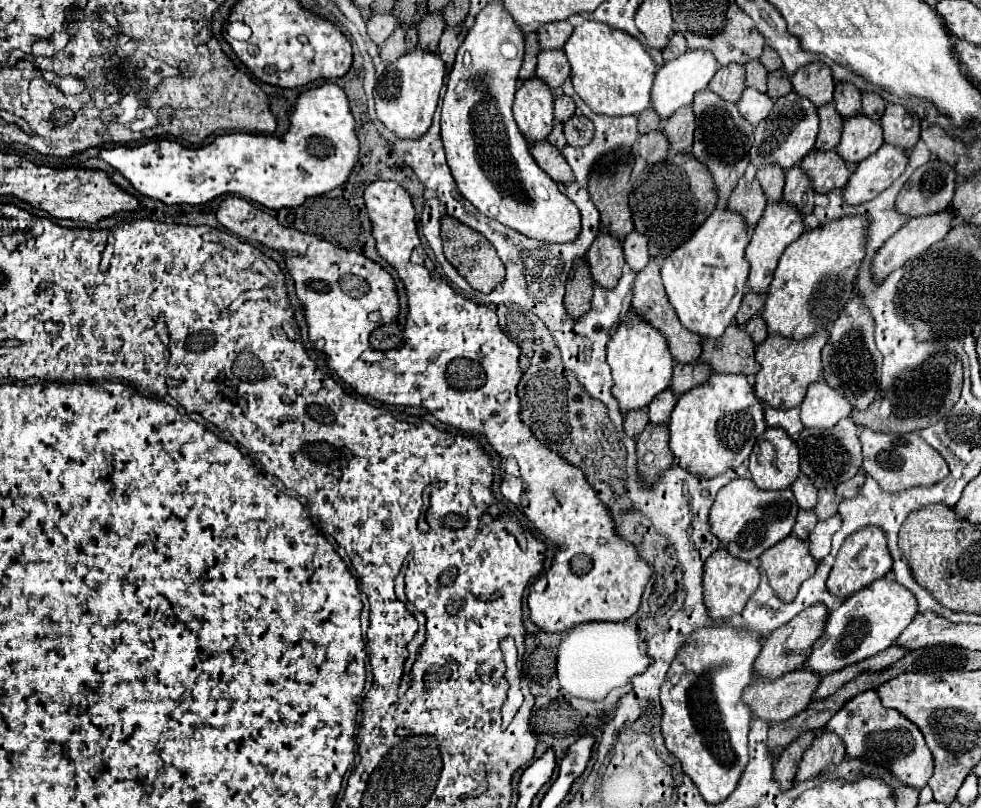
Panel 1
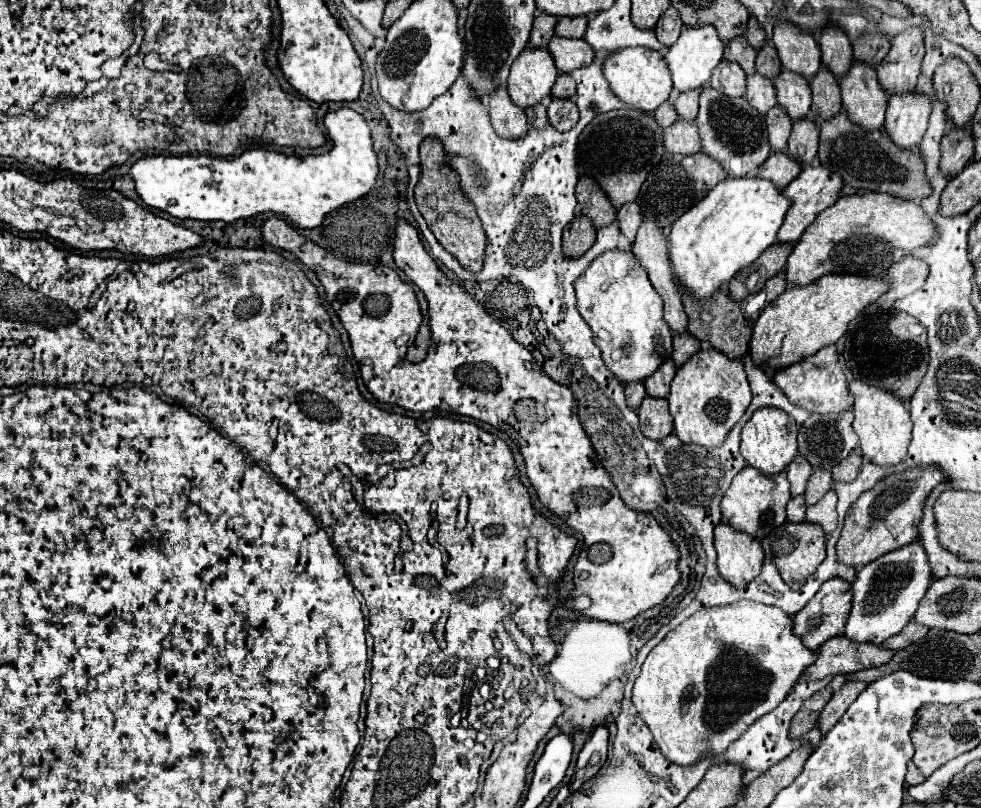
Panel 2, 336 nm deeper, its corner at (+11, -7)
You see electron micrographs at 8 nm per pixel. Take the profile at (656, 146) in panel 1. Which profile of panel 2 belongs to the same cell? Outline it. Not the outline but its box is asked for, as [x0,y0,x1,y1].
[663,120,701,154]

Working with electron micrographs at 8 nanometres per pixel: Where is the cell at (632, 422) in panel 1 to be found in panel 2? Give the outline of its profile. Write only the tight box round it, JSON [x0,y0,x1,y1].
[625,382,645,410]

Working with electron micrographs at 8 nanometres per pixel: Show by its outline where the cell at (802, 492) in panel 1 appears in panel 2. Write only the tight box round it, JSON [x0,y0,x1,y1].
[785,454,811,498]

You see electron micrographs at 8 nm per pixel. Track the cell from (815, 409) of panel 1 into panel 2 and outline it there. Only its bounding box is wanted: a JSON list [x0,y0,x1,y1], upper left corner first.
[775,346,853,414]

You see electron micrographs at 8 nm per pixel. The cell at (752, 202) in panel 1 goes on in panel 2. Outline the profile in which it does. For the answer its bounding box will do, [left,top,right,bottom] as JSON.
[757,154,801,188]

